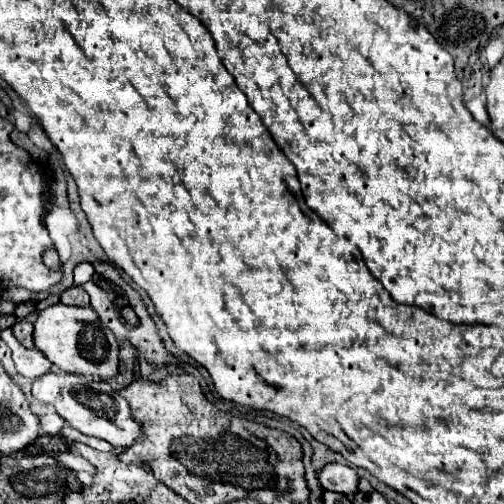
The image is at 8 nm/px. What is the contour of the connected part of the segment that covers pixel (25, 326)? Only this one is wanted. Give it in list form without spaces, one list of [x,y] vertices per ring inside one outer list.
[[[19,320],[15,326],[13,326],[13,334],[15,338],[25,346],[25,348],[31,348],[33,346],[33,326],[25,320]]]

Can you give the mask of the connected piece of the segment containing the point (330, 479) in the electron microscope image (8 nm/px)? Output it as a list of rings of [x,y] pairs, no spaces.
[[[327,464],[319,472],[321,486],[331,492],[339,492],[353,500],[353,496],[359,492],[359,476],[353,468],[343,466],[343,464]]]

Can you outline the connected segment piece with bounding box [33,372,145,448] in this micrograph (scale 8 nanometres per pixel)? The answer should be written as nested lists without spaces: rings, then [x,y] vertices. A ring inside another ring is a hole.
[[[51,372],[33,382],[33,396],[41,402],[53,404],[59,416],[75,430],[85,436],[95,436],[107,440],[113,448],[131,448],[145,434],[141,422],[135,420],[129,402],[119,396],[105,380],[87,382],[85,376],[67,374],[67,372]]]

